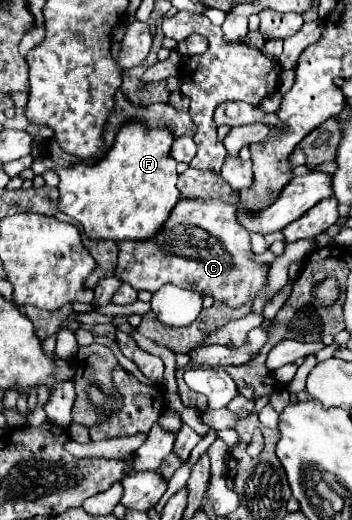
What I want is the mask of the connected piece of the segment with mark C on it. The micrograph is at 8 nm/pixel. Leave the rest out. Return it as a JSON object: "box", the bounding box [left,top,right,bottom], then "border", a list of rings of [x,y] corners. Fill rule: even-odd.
{"box":[115,199,271,307],"border":[[[183,199],[171,213],[165,229],[153,241],[121,241],[119,267],[115,271],[137,291],[155,293],[161,285],[173,283],[193,289],[217,303],[241,307],[253,303],[265,287],[271,265],[253,261],[249,231],[235,219],[235,205],[221,201]]]}

